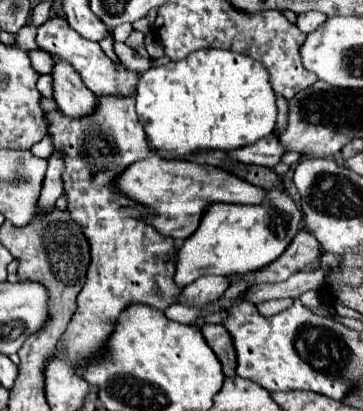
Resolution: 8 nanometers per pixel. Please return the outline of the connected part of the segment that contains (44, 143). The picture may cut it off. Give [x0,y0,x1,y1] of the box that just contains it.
[31,136,53,158]

